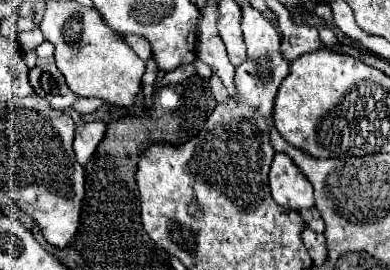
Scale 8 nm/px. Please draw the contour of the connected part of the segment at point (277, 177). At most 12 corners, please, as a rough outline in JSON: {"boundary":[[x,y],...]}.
{"boundary":[[275,153],[273,199],[287,209],[311,209],[313,187],[297,165]]}

